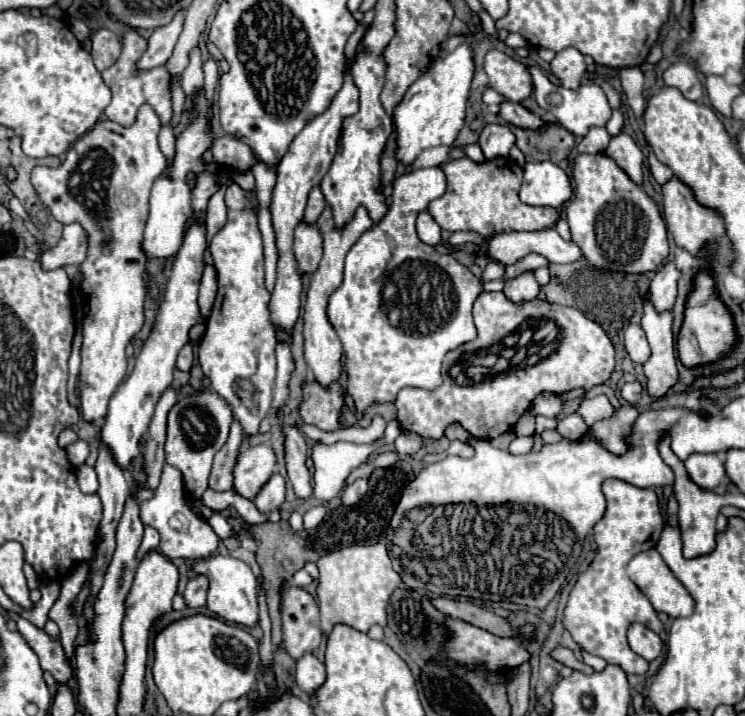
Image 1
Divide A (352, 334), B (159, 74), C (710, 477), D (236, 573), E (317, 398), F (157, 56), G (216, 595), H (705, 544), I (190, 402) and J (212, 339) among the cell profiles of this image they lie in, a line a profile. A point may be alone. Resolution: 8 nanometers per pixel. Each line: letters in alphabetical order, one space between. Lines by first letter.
A
B
C
D G
E
F
H
I
J

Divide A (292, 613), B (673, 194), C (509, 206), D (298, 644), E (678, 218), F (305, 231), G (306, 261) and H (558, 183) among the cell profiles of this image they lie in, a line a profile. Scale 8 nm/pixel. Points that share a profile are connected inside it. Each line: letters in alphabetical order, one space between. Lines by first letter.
A D
B E
C
F G
H

